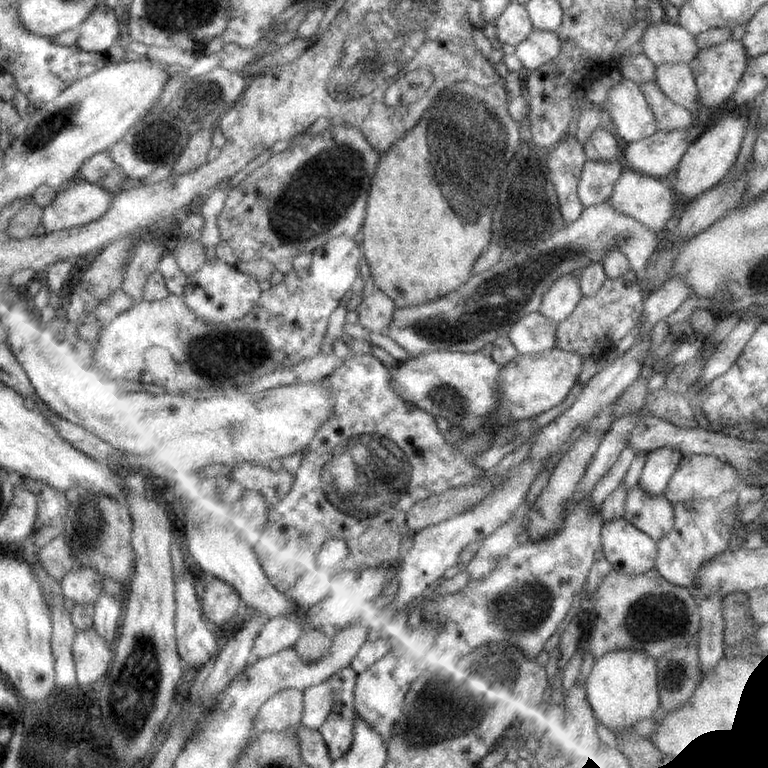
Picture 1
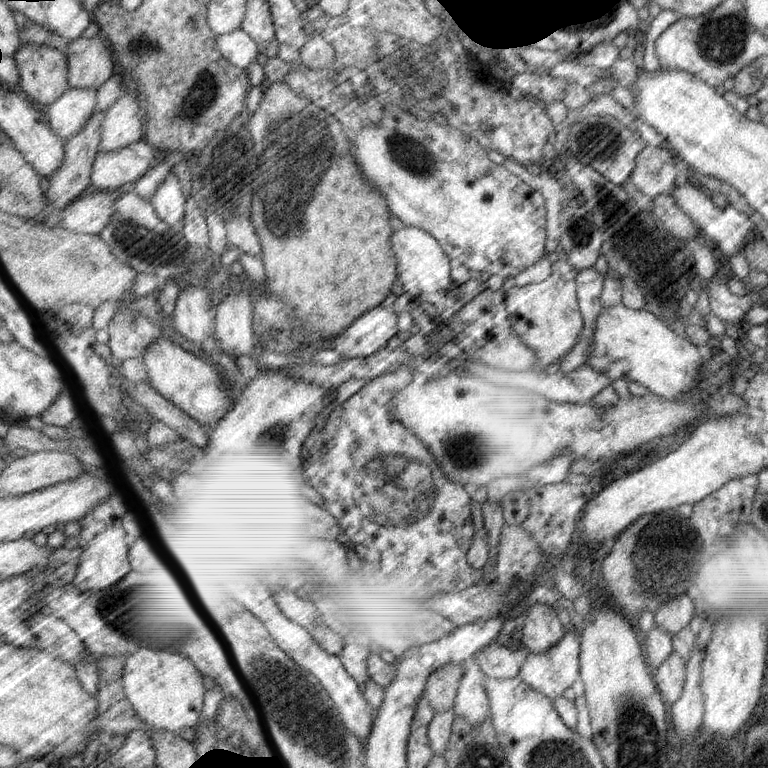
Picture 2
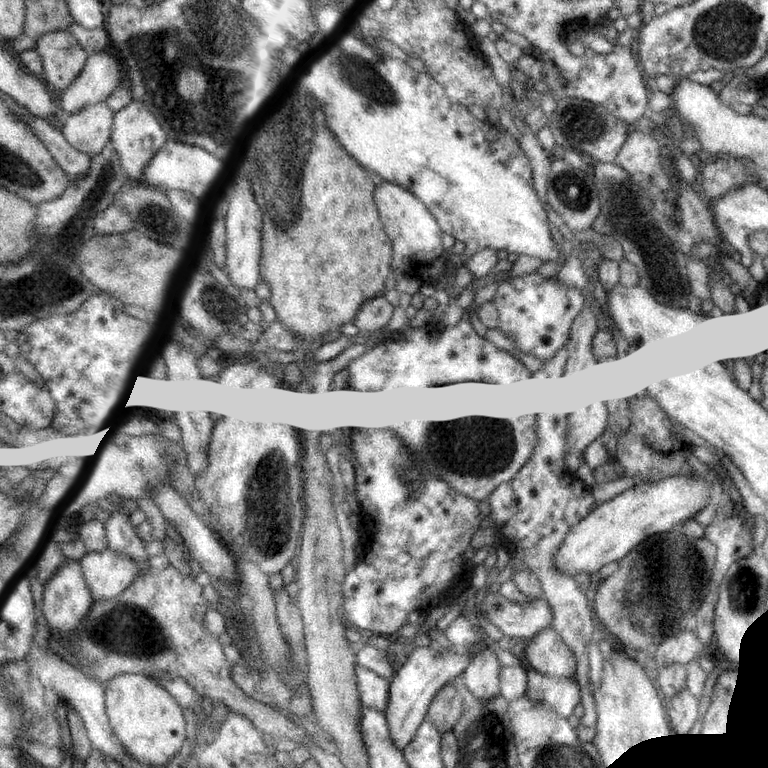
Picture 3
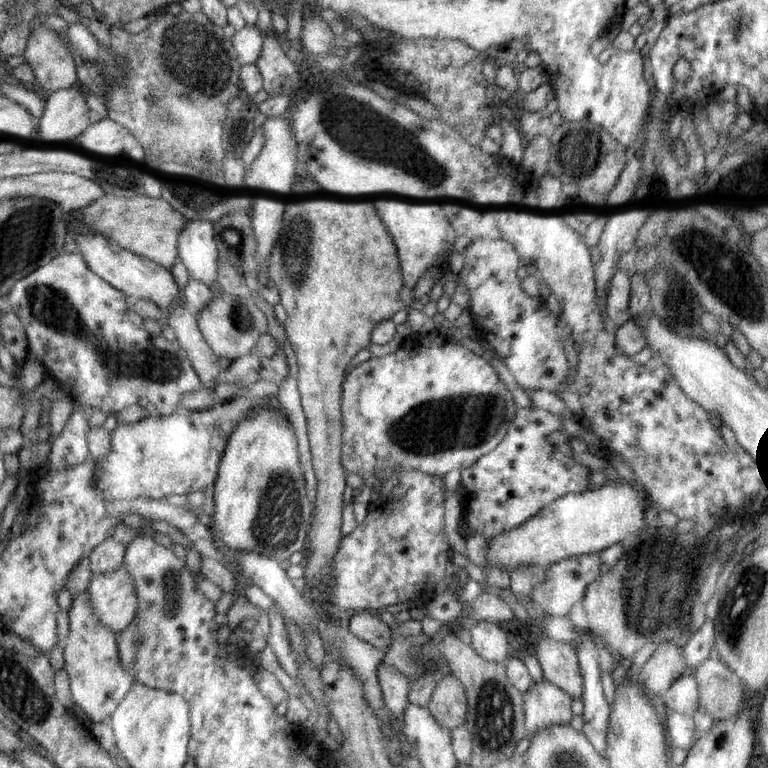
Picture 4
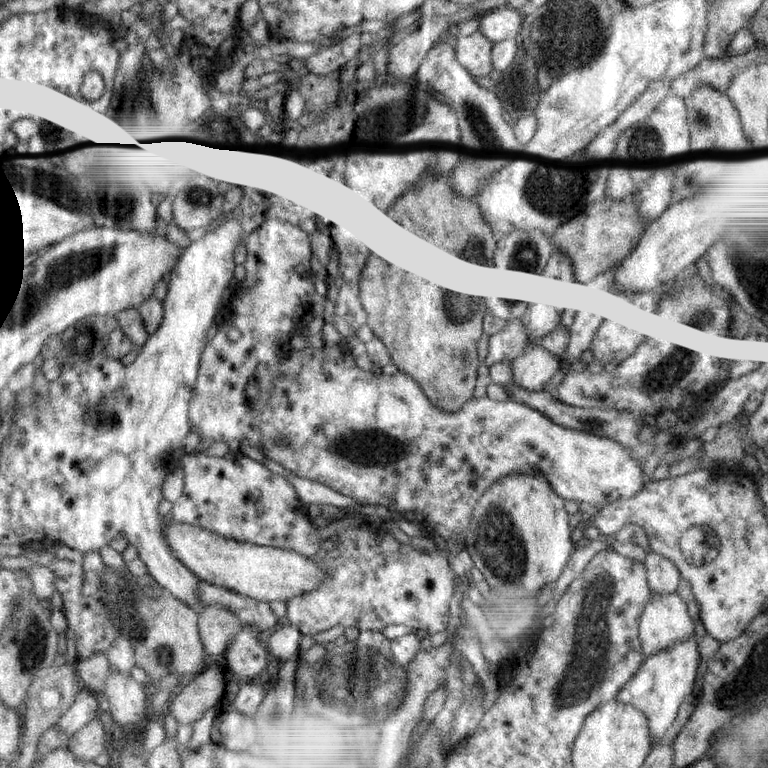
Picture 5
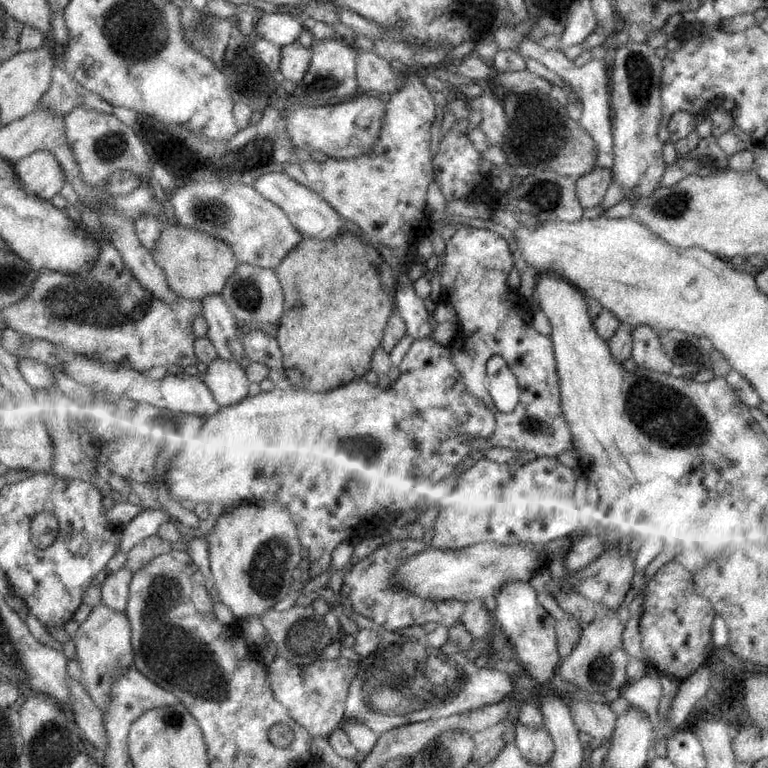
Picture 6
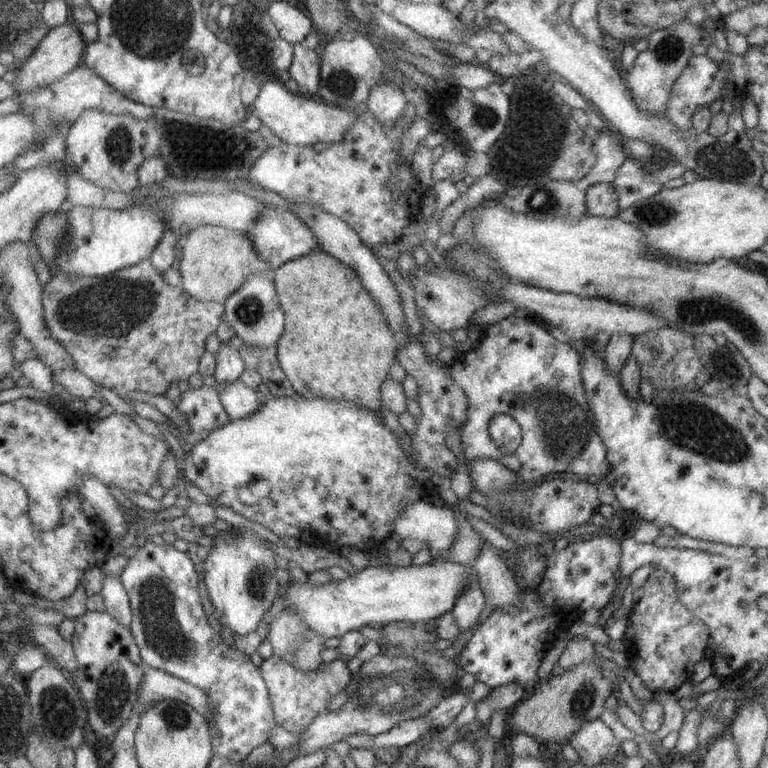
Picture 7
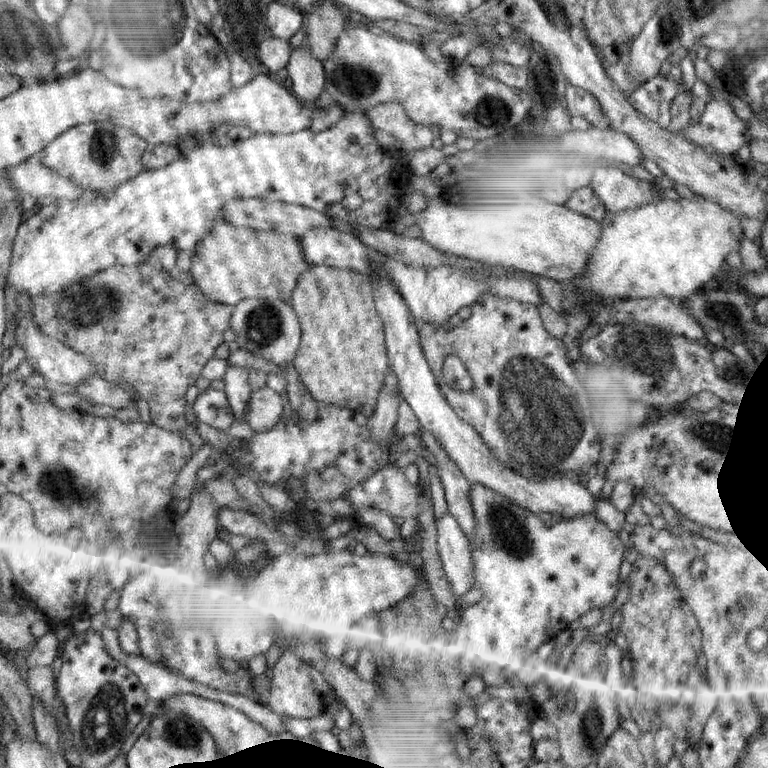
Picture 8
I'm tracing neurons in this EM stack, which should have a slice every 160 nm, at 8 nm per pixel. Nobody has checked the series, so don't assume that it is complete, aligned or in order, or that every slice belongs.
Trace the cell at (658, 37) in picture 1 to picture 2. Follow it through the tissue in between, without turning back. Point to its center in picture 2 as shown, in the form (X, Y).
(92, 63)

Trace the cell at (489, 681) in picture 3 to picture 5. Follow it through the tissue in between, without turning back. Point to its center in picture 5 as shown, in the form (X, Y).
(286, 640)

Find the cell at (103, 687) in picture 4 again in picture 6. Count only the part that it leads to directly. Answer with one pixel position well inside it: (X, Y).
(134, 694)

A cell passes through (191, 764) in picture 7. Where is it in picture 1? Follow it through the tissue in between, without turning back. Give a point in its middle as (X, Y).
(622, 690)

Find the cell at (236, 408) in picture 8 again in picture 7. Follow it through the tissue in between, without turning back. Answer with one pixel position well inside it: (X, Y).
(229, 365)

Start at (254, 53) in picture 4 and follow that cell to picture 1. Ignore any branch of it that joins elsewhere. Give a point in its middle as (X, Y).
(545, 14)

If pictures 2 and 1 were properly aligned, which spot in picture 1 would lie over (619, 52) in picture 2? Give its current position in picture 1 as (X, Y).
(148, 61)

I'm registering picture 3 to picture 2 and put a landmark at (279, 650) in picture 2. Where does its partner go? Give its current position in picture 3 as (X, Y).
(286, 648)

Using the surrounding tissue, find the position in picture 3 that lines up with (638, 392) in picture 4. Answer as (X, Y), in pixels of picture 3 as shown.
(635, 414)

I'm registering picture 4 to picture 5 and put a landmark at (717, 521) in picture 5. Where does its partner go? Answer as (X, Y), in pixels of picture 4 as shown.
(54, 513)

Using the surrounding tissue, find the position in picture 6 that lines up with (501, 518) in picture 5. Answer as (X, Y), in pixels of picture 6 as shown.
(272, 520)

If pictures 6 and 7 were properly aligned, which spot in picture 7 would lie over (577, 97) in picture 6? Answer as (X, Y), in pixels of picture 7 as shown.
(582, 102)

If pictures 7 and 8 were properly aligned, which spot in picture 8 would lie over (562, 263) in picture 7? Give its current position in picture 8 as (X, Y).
(547, 250)

